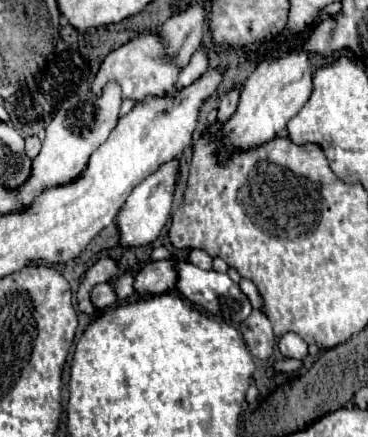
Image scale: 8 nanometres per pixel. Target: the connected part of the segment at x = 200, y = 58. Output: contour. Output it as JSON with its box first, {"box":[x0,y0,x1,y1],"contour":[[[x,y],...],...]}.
{"box":[173,48,209,90],"contour":[[[199,48],[199,50],[191,56],[191,62],[181,70],[179,80],[177,80],[177,84],[173,86],[173,90],[185,88],[185,86],[189,86],[191,82],[195,82],[195,80],[207,70],[207,66],[209,66],[209,56],[207,56],[205,48]]]}

